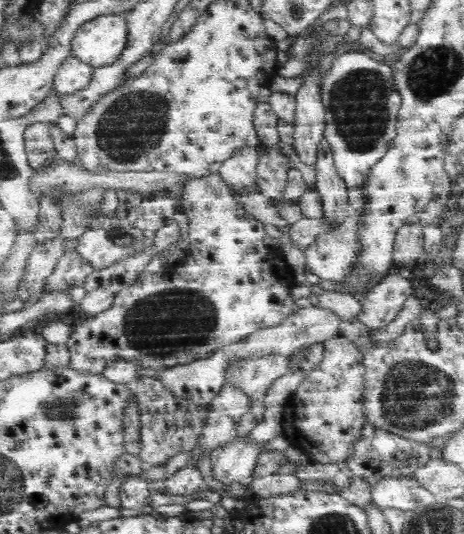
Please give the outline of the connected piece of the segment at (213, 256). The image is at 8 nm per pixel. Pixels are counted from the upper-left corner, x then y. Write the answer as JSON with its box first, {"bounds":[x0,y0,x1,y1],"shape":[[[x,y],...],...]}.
{"bounds":[66,173,295,373],"shape":[[[218,173],[187,181],[180,203],[188,219],[191,239],[191,249],[185,261],[175,265],[169,273],[141,272],[133,285],[116,293],[114,303],[107,311],[73,326],[73,333],[66,343],[71,352],[71,369],[101,373],[107,365],[120,359],[157,371],[185,365],[207,359],[215,351],[243,341],[257,330],[279,325],[295,311],[295,299],[290,296],[294,282],[289,265],[283,258],[269,259],[271,243],[263,230],[263,223],[243,208]]]}

